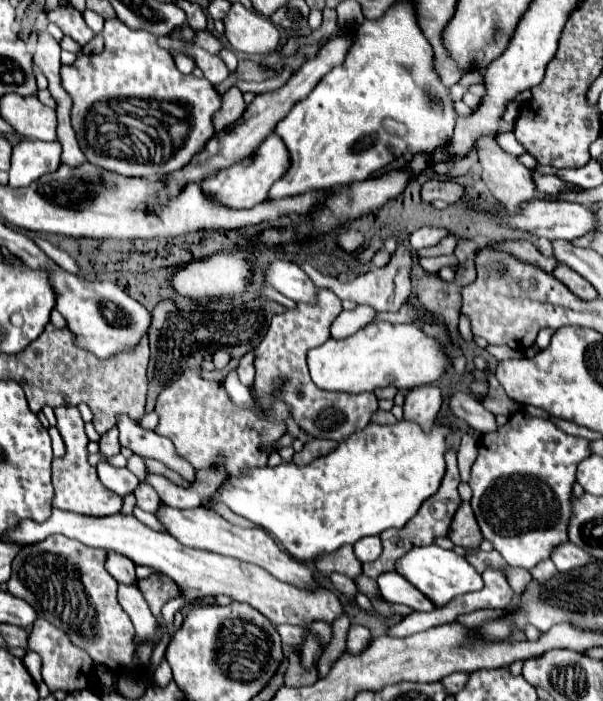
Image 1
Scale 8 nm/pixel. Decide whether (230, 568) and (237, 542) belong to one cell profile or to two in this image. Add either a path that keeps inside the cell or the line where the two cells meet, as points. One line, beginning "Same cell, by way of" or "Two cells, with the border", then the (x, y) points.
Two cells, with the border (181, 542), (189, 547), (214, 551), (227, 557), (239, 559), (239, 561), (254, 563), (266, 569), (277, 579), (284, 581)

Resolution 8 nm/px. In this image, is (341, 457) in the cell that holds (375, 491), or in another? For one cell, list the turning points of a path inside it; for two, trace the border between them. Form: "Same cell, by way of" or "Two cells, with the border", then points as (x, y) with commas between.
Same cell, by way of (382, 482)

